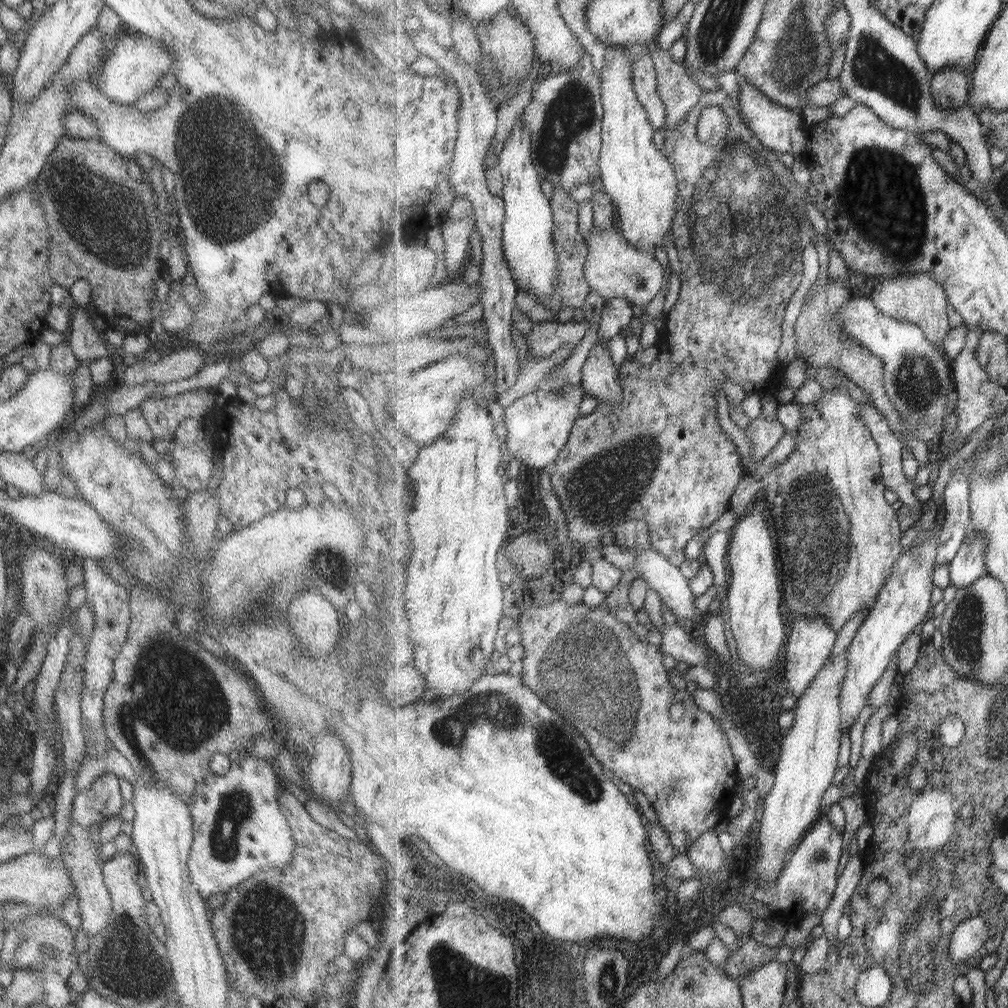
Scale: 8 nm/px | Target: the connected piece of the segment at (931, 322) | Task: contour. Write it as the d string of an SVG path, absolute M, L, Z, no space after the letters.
M931 271L902 274L879 281L874 288L874 294L871 295L871 298L877 305L877 308L880 308L889 316L921 326L929 340L932 340L934 345L944 352L942 347L943 338L947 336L951 328L949 314L947 314L950 300L945 287L934 278L934 274Z

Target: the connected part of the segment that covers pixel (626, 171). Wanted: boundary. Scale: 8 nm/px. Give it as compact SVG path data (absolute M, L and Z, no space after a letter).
M610 48L607 51L601 76L604 146L601 151L599 170L604 188L616 206L623 236L643 252L653 253L657 246L663 246L663 238L667 236L667 231L672 234L679 187L676 169L669 157L656 145L656 128L649 120L645 105L637 96L634 86L634 62L636 62L636 56L625 48Z

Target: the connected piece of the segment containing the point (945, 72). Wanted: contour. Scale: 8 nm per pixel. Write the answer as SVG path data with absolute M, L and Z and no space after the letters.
M945 67L938 70L932 80L933 98L944 109L965 105L970 98L971 75L967 69Z

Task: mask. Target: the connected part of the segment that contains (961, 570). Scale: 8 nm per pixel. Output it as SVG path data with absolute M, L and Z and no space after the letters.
M973 531L968 541L963 543L957 556L950 562L951 585L965 588L988 573L986 548L989 541L979 532Z

